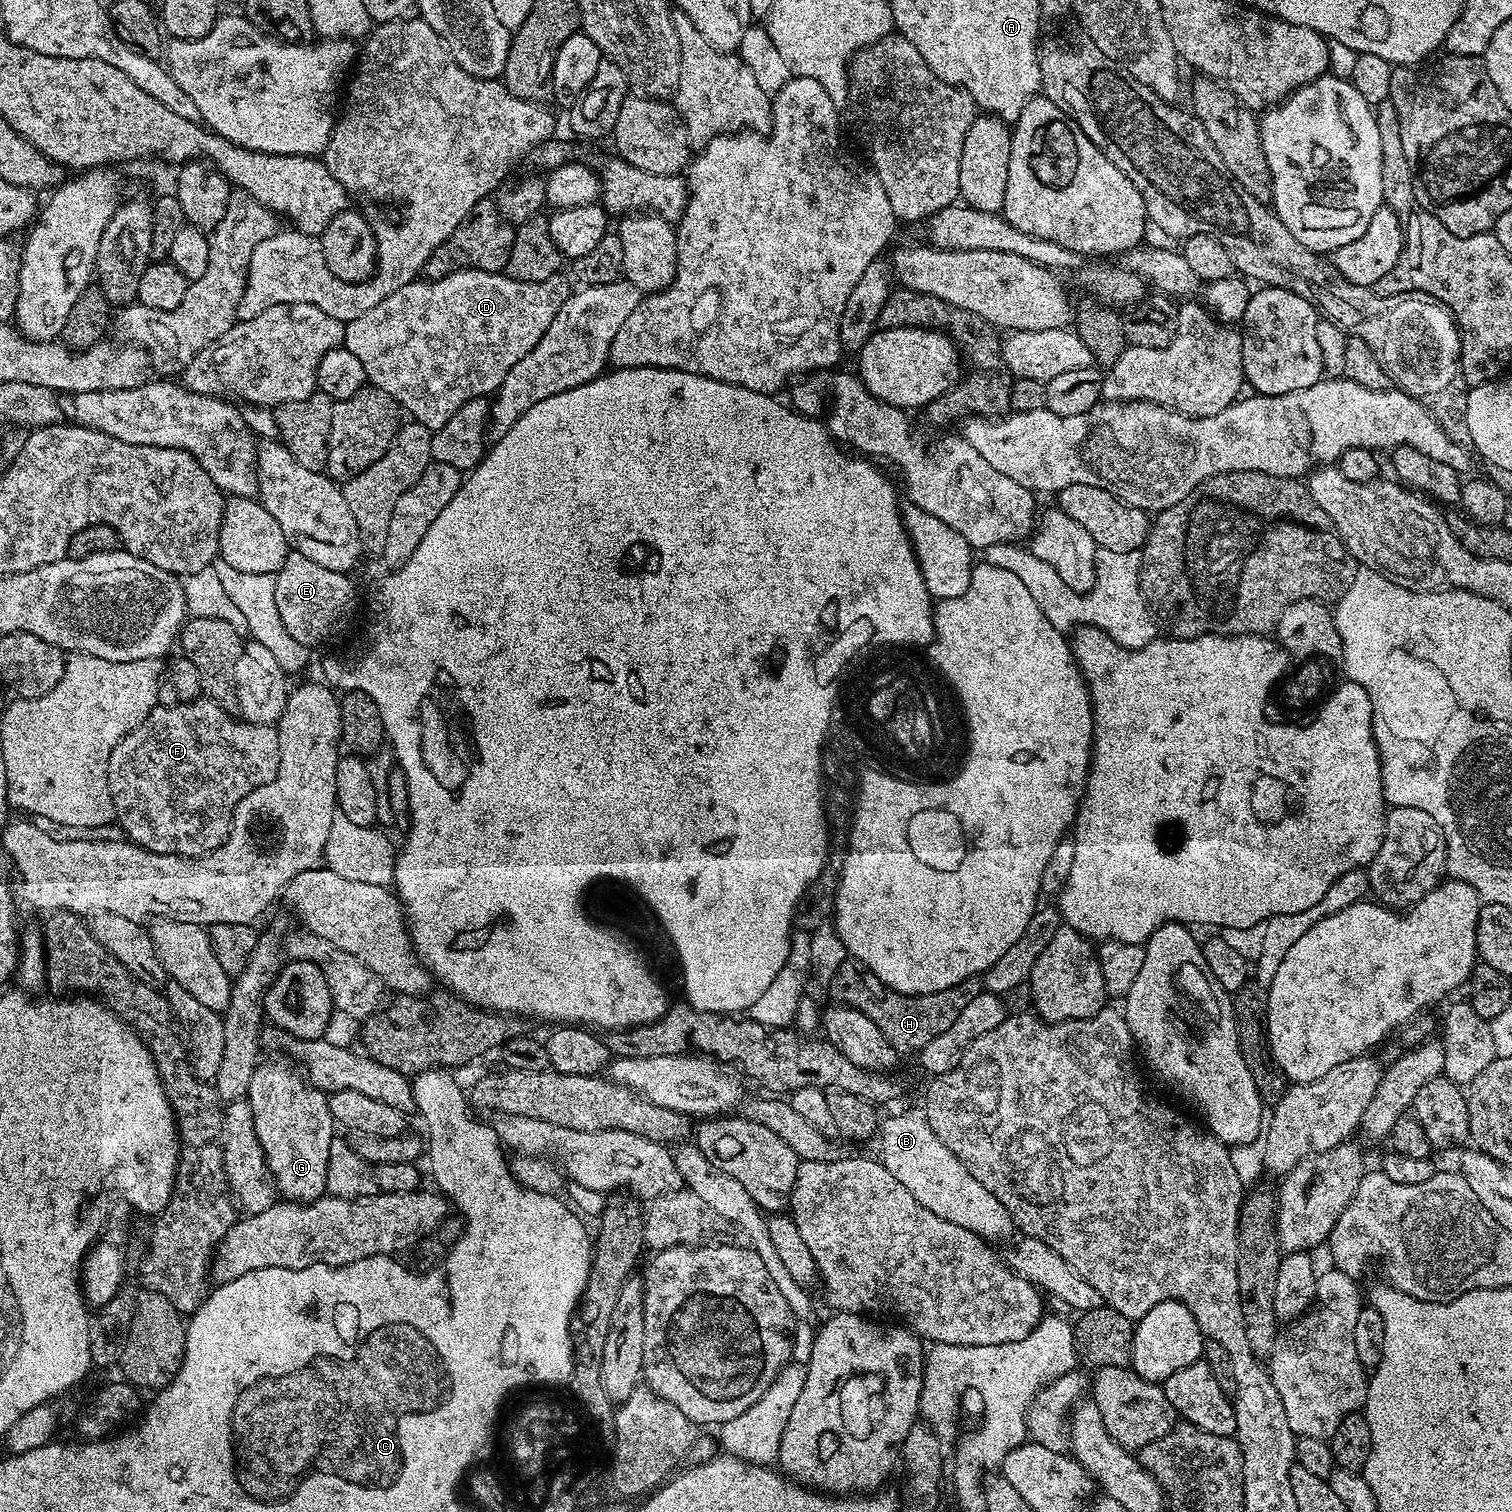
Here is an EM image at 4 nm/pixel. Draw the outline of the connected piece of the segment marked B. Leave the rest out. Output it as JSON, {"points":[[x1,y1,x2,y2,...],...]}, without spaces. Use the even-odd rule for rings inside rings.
{"points":[[923,1111,900,1112,885,1119,878,1129,879,1140,878,1156,886,1170,890,1170,926,1210,938,1214,938,1218,946,1218,946,1222,954,1222,954,1226,962,1226,993,1241,1004,1240,1014,1232,1012,1219,1002,1202,998,1202,998,1198,994,1198,994,1194,990,1194,990,1190,986,1190,986,1186,982,1186,982,1182,978,1182,967,1166,940,1141,938,1134,930,1130,930,1122]]}

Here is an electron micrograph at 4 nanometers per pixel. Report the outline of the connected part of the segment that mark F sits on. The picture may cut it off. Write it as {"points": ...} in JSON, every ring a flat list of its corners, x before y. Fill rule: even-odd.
{"points":[[199,698,192,703,172,702,169,708,157,706,133,732,120,739,118,746,114,746,108,763,108,789,112,795,112,811,115,823,123,835,124,832,128,835,125,837,131,843,138,845,140,848,145,848,147,852,157,852,158,854,204,856,208,852,213,852,227,838,232,825,232,815,238,806,238,802,242,802,242,798,246,798,246,794,250,794,250,790,254,790,258,786,266,786,271,780,276,779,278,758,280,757,276,728,273,725,250,724,235,715,233,715,234,717,227,716,224,712,227,711,221,705,215,704,213,700,207,698]]}

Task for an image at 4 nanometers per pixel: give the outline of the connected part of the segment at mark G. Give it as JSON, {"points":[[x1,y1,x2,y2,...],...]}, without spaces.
{"points":[[268,1059,256,1065,246,1097,253,1114,254,1131,277,1193,285,1201,309,1204,320,1199,328,1190,326,1166,330,1162,330,1146,334,1139,334,1121,328,1096,308,1083,299,1071,296,1073,287,1064,287,1059]]}

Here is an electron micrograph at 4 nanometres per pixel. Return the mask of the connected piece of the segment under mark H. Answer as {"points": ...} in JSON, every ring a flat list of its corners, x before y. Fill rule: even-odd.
{"points":[[851,958,838,966,838,974,834,974,830,988,833,998,836,999,833,1001,837,1005,857,1008,862,1010,862,1014,869,1016,878,1026,878,1030,882,1030,886,1042,894,1046,897,1054,921,1052,926,1042,930,1042,930,1038,938,1038,938,1034,943,1034,958,1019,958,1014,962,1014,962,1009,972,999,978,998,980,992,985,991,983,979,973,978,964,980,950,990,907,996,886,986,865,964]]}

